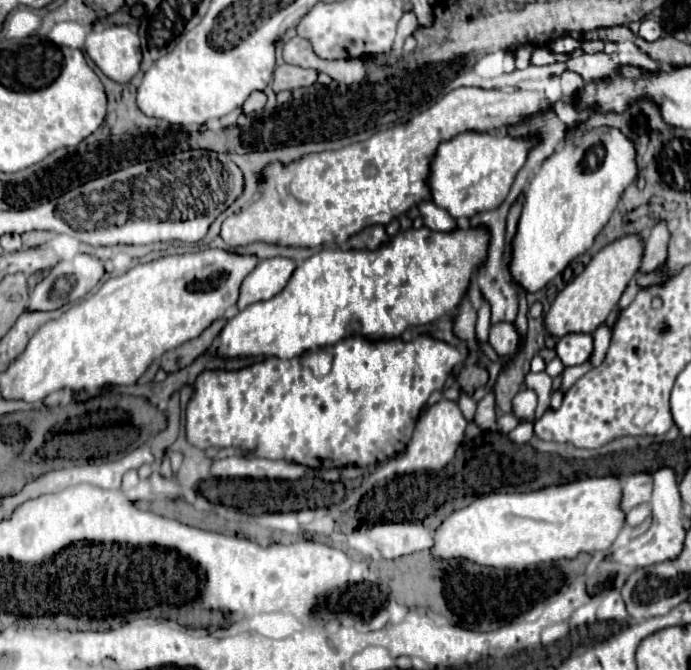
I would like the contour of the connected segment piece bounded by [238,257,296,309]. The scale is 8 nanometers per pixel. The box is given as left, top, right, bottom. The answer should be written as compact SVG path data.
M272 257L260 261L258 267L252 271L252 277L248 275L242 283L238 307L246 309L252 303L260 303L276 297L290 281L294 269L296 263L286 257Z

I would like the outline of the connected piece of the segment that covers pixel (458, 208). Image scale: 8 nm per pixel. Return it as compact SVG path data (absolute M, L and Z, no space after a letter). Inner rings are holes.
M464 131L450 141L442 141L430 161L430 173L426 179L432 201L446 209L454 219L496 209L506 199L518 171L528 159L528 153L538 145L538 135L510 137L496 131Z

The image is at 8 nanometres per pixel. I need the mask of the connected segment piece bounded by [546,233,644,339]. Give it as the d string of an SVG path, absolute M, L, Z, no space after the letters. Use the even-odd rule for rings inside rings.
M636 233L624 235L600 249L584 267L584 271L558 293L546 315L546 331L556 339L564 337L566 333L592 333L600 323L608 319L610 311L618 305L626 285L640 271L642 257L644 241Z

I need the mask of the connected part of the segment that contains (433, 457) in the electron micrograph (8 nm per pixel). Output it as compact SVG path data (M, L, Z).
M442 399L434 405L430 405L418 419L414 435L406 447L406 451L392 459L388 463L388 467L392 467L392 475L398 473L416 473L416 471L438 471L444 465L448 465L448 461L454 457L458 445L464 439L464 429L466 429L466 419L458 407L456 401L448 401Z

